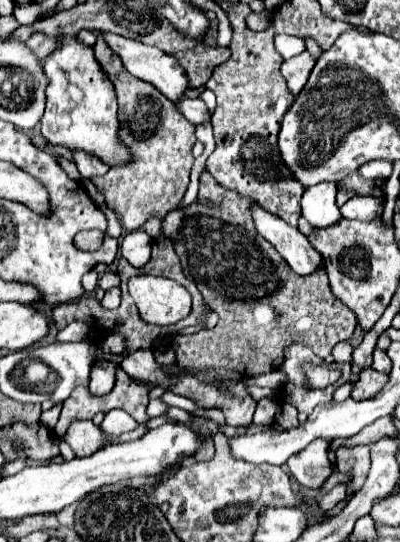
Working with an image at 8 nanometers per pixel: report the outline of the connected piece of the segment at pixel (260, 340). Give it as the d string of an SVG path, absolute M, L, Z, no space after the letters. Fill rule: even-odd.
M202 172L196 202L182 210L168 212L162 222L162 232L172 240L184 274L188 276L188 280L198 284L198 290L208 306L220 316L218 324L212 330L186 334L172 340L180 370L184 368L190 372L204 372L208 368L226 368L236 370L246 378L260 376L278 370L284 364L284 348L288 348L288 344L308 344L316 356L326 358L334 344L348 340L356 328L354 312L350 308L344 308L344 304L340 304L340 300L332 296L328 274L324 270L312 272L312 276L296 276L296 272L288 268L288 262L268 242L260 240L258 236L244 242L244 220L252 220L248 210L250 202L250 198L222 188L208 172ZM202 202L212 202L214 208L204 206Z

